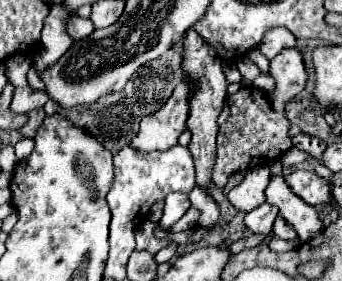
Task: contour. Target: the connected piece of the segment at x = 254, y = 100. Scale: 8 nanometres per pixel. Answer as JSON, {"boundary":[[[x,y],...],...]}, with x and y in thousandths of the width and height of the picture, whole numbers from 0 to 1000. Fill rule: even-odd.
{"boundary":[[[705,310],[693,331],[658,345],[652,395],[640,409],[635,480],[635,566],[617,609],[623,658],[658,658],[670,623],[693,609],[728,609],[757,587],[816,573],[851,523],[851,438],[833,402],[810,402],[769,324],[746,310]]]}

